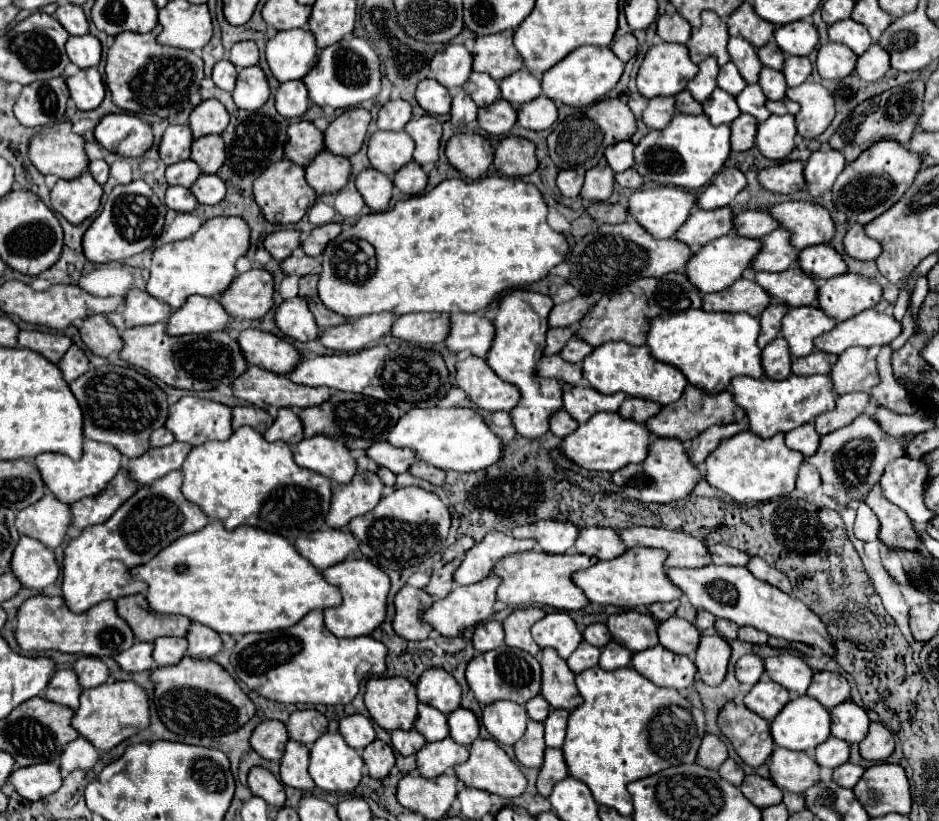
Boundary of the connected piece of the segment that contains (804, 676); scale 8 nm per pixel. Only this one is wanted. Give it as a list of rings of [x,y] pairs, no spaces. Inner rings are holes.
[[[792,652],[774,656],[774,658],[766,658],[764,670],[770,680],[778,682],[780,686],[784,686],[790,692],[806,694],[806,688],[810,686],[812,668],[800,656]]]

